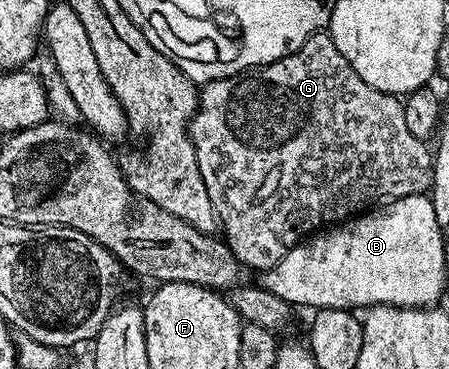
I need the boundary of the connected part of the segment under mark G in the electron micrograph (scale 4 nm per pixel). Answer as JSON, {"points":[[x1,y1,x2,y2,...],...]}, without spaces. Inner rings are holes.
{"points":[[325,31,314,33,307,39,307,43,303,43,303,47,299,47,299,51,289,53,283,59,202,84,199,89,197,114,189,121,189,138,195,147,199,175,203,175,203,183,211,199,213,214,217,216,220,232,222,234,225,232,223,240,235,255,235,259,241,262,246,270,267,271,275,267,275,263,279,263,279,259,283,259,287,251,300,245,310,235,334,223,341,223,364,214,374,207,403,199,407,195,428,194,433,184,433,153,426,142,415,139,415,135,411,135,411,130,407,128,407,123,403,120,402,98,392,93,372,89,367,83,363,83,363,79,355,75,351,63,347,63,347,59,339,55,339,47,335,47,335,43]]}

